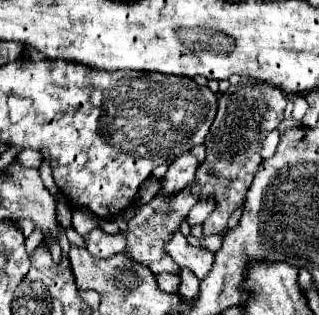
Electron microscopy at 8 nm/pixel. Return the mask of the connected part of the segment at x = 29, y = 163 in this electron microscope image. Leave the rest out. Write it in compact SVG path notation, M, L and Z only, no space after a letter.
M25 148L19 156L17 156L17 162L19 166L27 166L27 168L39 168L41 166L41 152L39 150L33 150L33 148Z

